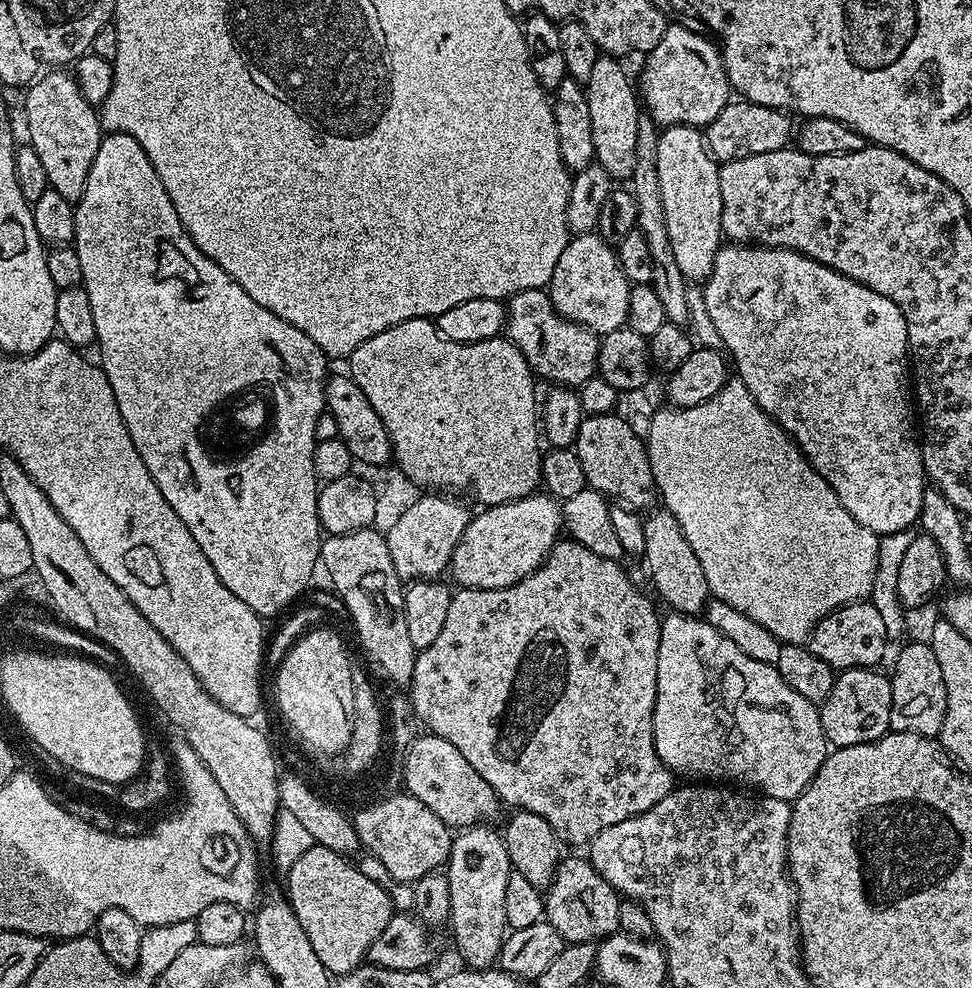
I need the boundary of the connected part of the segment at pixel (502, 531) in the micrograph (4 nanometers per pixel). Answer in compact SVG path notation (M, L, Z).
M533 494L521 500L511 500L505 504L493 504L485 507L484 512L476 512L466 526L450 565L450 576L457 580L460 588L481 588L494 590L514 586L542 563L548 552L562 536L562 508L553 497L547 494Z

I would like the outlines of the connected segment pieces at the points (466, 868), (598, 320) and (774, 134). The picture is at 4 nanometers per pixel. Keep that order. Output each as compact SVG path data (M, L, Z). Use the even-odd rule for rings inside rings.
M487 823L455 833L448 855L446 875L450 882L450 929L452 940L472 970L491 968L499 961L500 947L509 931L506 922L506 882L514 871L503 835Z
M576 234L569 239L562 258L558 258L558 266L554 266L546 291L558 314L583 328L603 334L628 323L630 285L620 269L617 249L599 234Z
M736 98L726 105L718 118L714 118L714 122L703 129L704 144L708 153L718 162L782 150L793 143L792 120L789 113L782 112L779 108L752 104L749 100Z

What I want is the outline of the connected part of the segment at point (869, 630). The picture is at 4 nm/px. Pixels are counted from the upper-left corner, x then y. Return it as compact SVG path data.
M870 602L847 604L826 618L822 618L816 623L806 641L806 647L814 654L818 654L818 658L822 658L822 662L829 664L833 670L876 668L888 645L890 639L887 636L885 623Z

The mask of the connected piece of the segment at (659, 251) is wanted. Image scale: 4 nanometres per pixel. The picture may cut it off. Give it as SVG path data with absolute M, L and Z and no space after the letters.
M647 114L638 118L638 146L634 150L634 170L630 177L630 191L638 202L638 218L636 227L646 238L646 246L650 246L650 262L654 262L654 274L651 286L662 298L664 315L671 323L687 325L688 320L688 288L682 270L678 270L678 261L674 258L674 249L670 246L670 234L666 234L666 213L662 211L662 186L658 186L658 126Z

